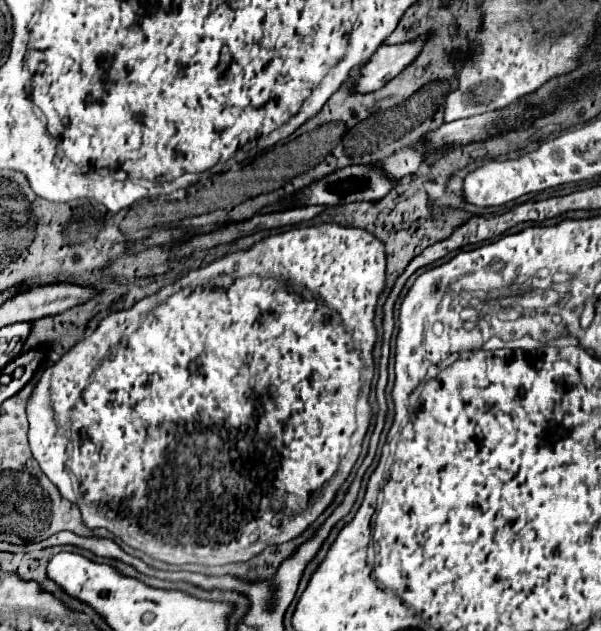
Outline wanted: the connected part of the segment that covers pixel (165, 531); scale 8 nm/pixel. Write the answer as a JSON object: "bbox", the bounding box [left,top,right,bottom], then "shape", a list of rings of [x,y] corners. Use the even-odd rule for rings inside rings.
{"bbox":[27,222,385,566],"shape":[[[321,222],[267,236],[247,250],[227,254],[209,266],[187,272],[127,310],[109,312],[93,332],[69,348],[55,364],[47,366],[35,384],[27,402],[29,446],[33,458],[39,462],[45,476],[59,488],[61,496],[81,510],[83,522],[91,530],[105,528],[131,548],[165,564],[225,566],[231,562],[247,562],[265,550],[265,546],[271,546],[271,542],[275,546],[301,536],[331,506],[335,492],[361,454],[361,442],[372,416],[369,388],[375,373],[373,346],[378,340],[373,318],[377,300],[385,290],[385,266],[385,244],[377,236],[363,228]]]}

